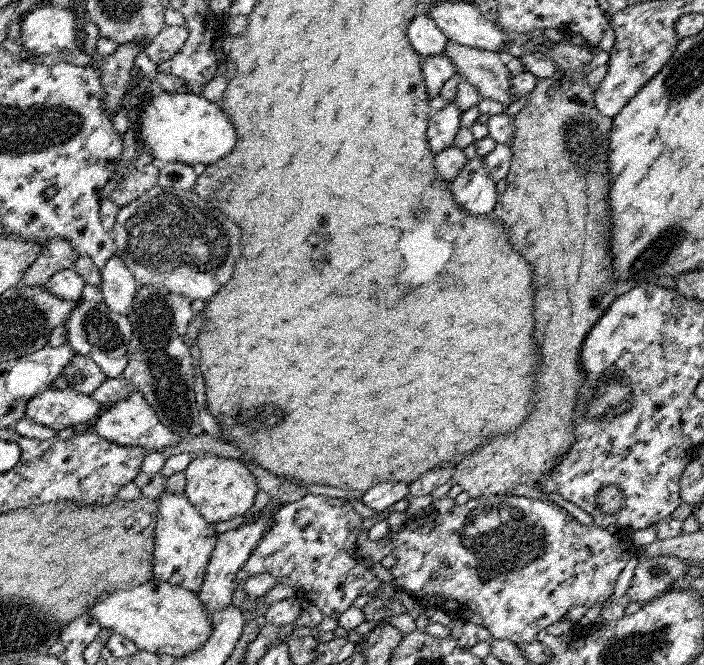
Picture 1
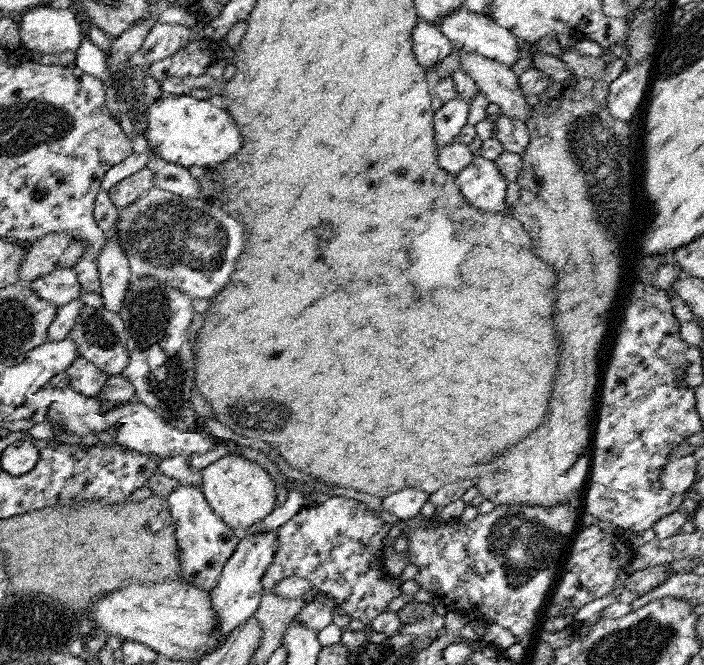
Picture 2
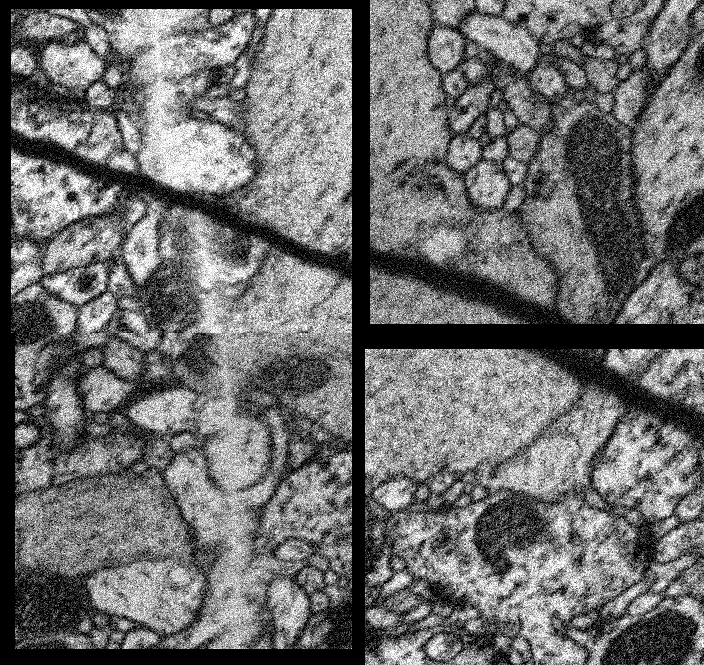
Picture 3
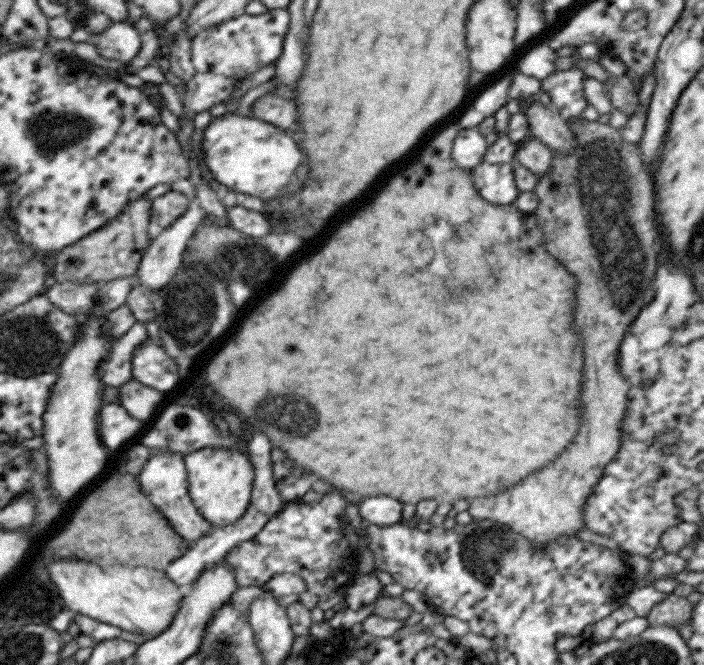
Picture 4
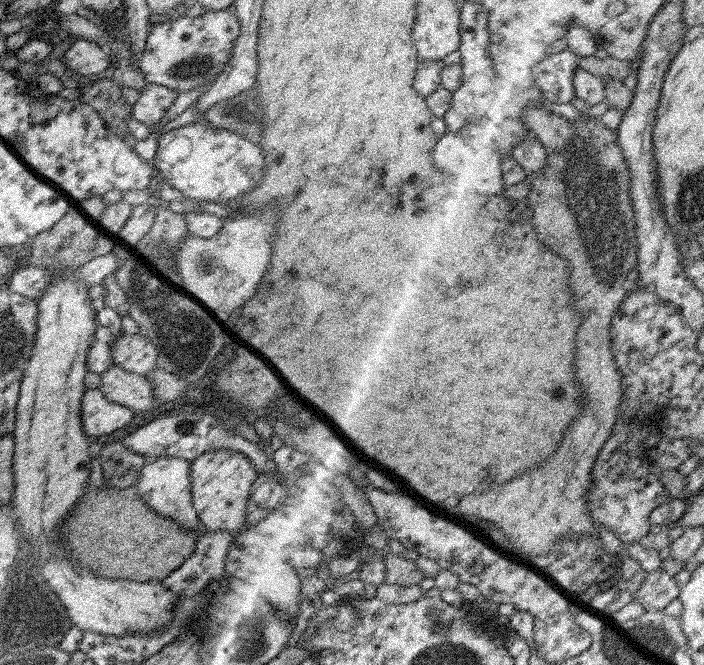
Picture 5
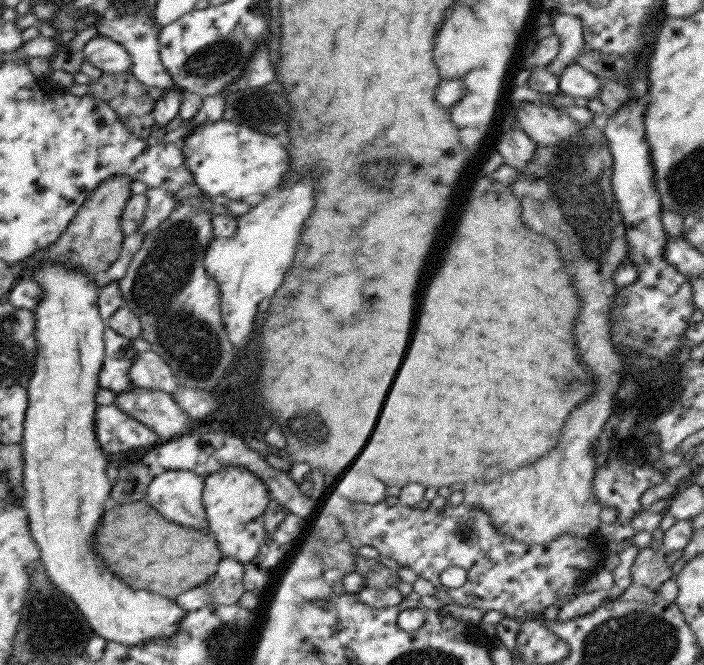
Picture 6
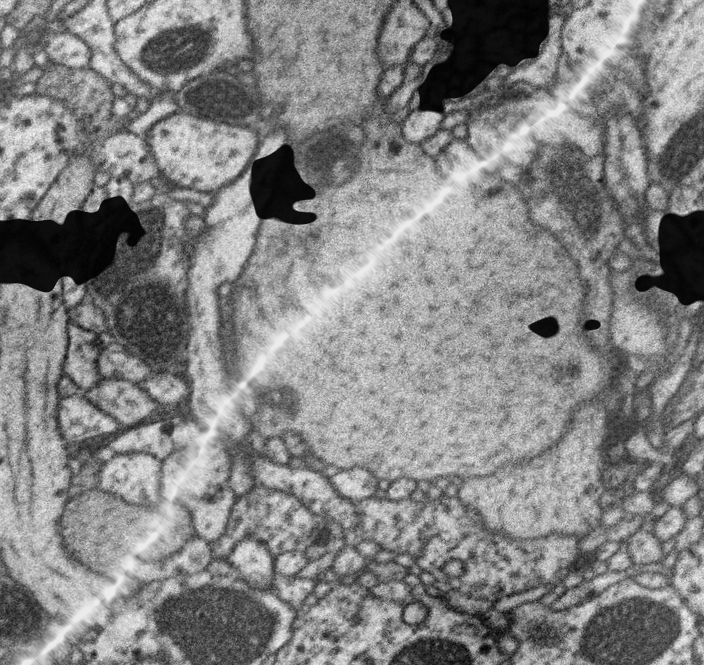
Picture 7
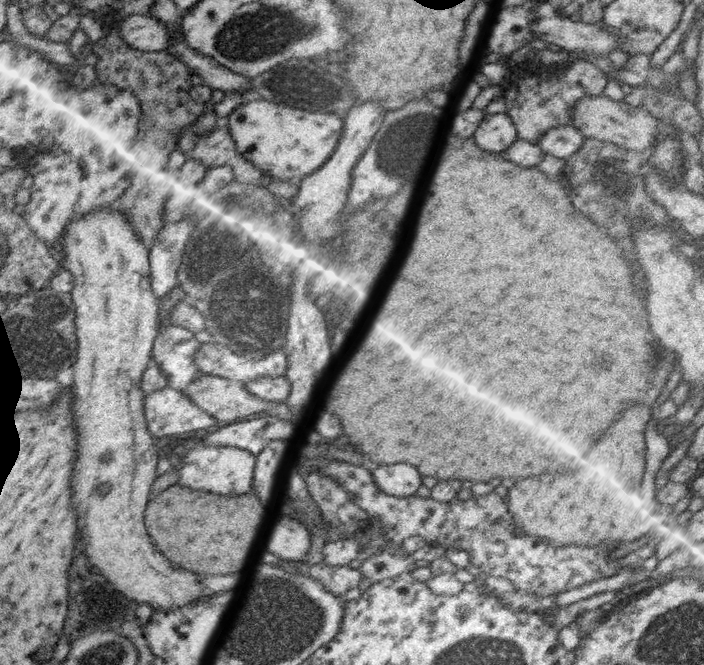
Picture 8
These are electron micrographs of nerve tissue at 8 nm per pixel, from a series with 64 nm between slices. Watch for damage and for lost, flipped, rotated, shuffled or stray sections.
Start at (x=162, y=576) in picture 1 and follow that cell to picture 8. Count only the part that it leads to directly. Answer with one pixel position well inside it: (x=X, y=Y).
(x=224, y=471)

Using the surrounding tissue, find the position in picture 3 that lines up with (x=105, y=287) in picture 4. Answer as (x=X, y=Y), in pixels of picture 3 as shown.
(x=91, y=271)

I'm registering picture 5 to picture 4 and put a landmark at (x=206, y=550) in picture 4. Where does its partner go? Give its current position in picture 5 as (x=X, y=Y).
(x=208, y=552)

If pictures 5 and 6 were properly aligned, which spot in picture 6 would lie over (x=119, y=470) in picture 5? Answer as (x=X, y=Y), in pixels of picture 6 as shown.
(x=134, y=485)

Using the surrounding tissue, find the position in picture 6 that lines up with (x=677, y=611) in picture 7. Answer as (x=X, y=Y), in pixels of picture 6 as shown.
(x=680, y=629)

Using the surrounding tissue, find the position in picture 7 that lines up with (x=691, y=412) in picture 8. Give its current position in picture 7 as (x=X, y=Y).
(x=652, y=422)

